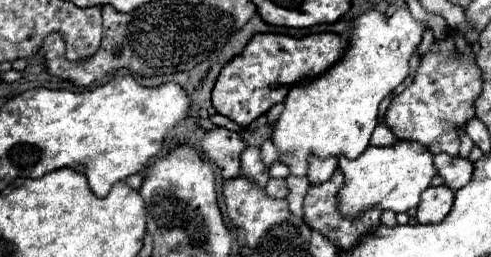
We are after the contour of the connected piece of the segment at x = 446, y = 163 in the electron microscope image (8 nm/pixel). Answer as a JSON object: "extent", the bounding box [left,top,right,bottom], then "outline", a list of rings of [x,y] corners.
{"extent":[434,154,474,190],"outline":[[[438,154],[434,158],[434,164],[438,166],[438,174],[446,180],[446,184],[452,190],[466,186],[472,178],[472,172],[474,172],[474,164],[468,158],[460,158],[460,156]]]}

